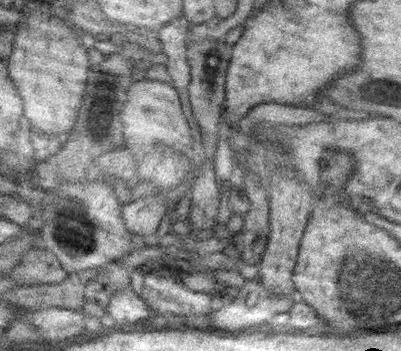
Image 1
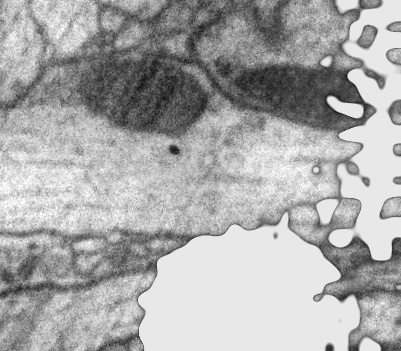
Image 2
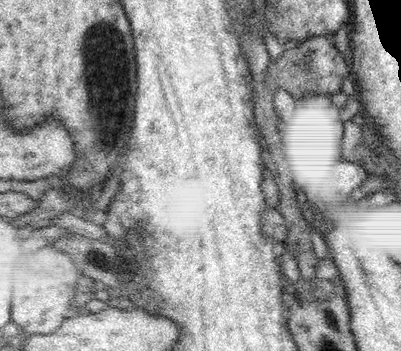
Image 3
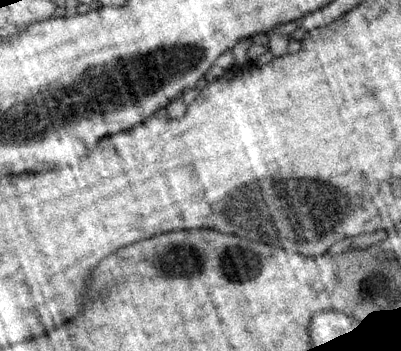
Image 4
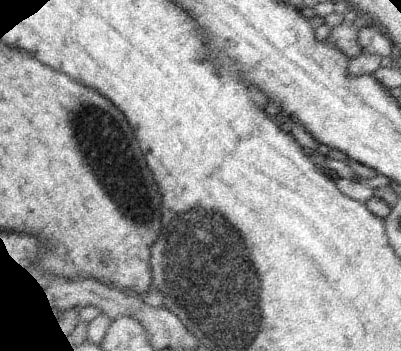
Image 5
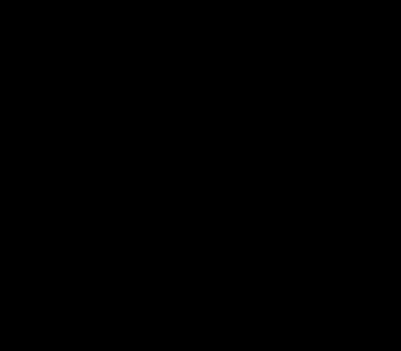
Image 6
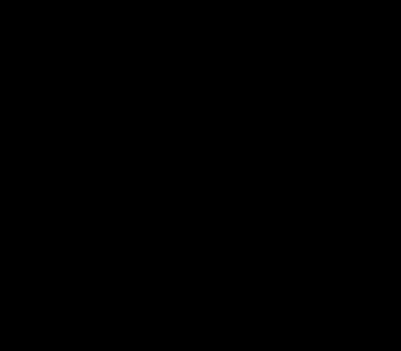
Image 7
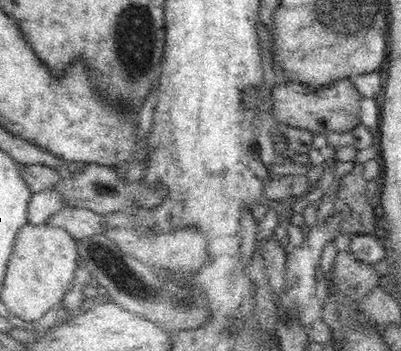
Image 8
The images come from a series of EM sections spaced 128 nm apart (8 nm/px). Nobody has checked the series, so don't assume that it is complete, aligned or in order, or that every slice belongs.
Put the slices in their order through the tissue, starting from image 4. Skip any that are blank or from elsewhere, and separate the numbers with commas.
4, 5, 2, 3, 8, 1

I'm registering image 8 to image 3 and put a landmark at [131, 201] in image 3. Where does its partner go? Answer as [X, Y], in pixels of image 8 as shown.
[139, 194]

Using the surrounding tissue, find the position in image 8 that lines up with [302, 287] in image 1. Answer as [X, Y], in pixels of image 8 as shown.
[336, 85]

